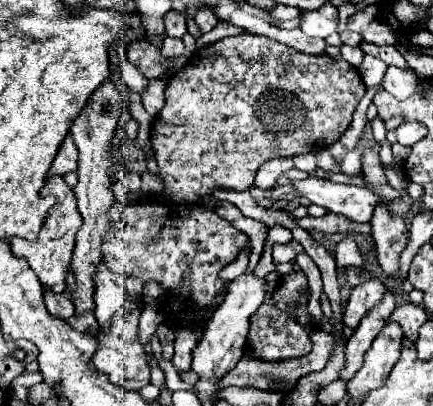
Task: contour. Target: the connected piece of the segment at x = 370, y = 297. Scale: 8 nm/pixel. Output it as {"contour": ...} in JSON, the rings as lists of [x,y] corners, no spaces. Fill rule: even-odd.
{"contour":[[[367,280],[367,282],[355,286],[351,292],[351,298],[345,306],[345,314],[343,314],[345,326],[357,328],[357,324],[361,322],[361,316],[365,316],[365,312],[369,312],[369,308],[377,306],[381,302],[383,294],[385,294],[385,286],[379,280]]]}

